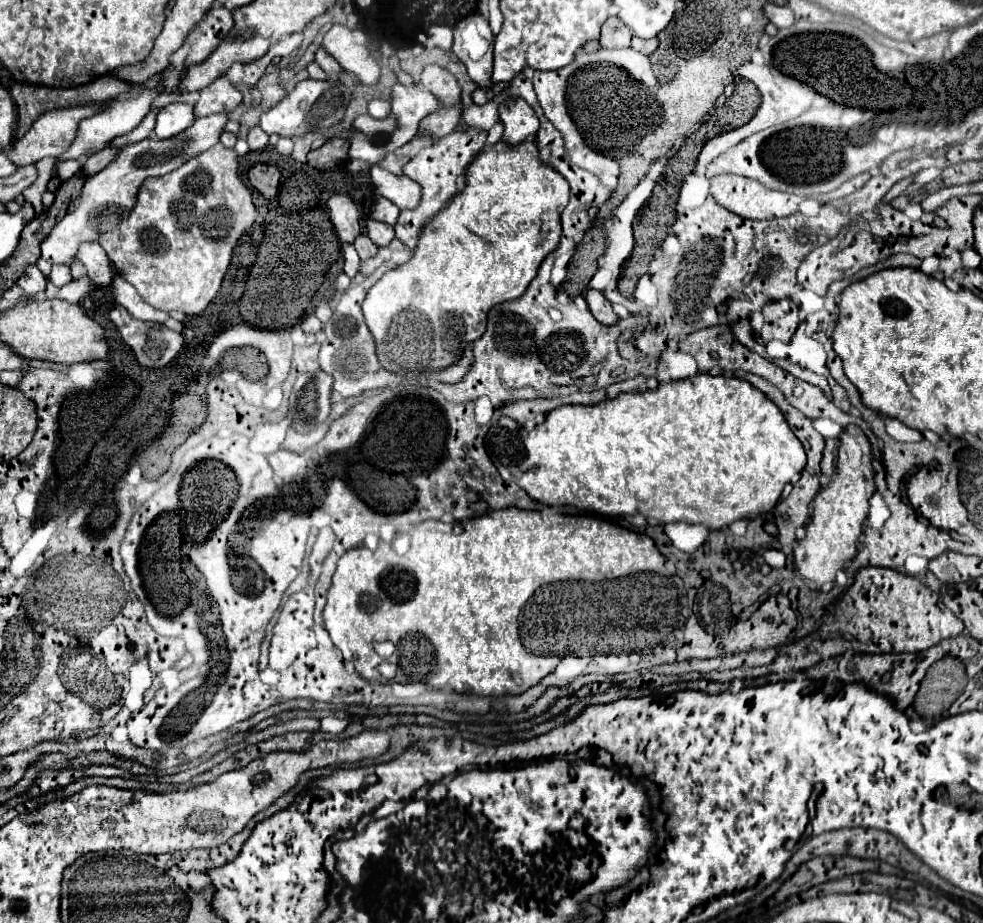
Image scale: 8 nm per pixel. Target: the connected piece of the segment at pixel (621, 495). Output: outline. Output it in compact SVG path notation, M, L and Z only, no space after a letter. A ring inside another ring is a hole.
M699 372L685 380L673 380L667 384L659 384L655 390L619 394L617 398L603 400L593 406L565 404L561 408L551 410L547 414L545 422L537 424L533 430L515 426L515 420L503 416L503 418L499 418L499 422L495 426L489 428L489 432L485 436L485 450L503 480L519 484L531 498L535 498L543 504L549 504L549 506L571 504L571 506L577 506L583 510L593 510L593 512L607 514L607 516L642 514L645 518L657 520L659 524L687 522L687 524L703 524L705 528L711 528L711 530L721 530L739 518L747 518L751 512L771 510L777 504L785 484L789 484L789 480L805 468L805 450L803 450L801 440L791 432L789 424L785 422L785 416L781 414L781 410L777 406L773 406L773 400L767 394L761 394L761 390L757 390L755 386L749 386L749 382L745 382L745 380L727 378L721 374L711 376L707 372ZM517 472L521 472L519 478L515 478Z

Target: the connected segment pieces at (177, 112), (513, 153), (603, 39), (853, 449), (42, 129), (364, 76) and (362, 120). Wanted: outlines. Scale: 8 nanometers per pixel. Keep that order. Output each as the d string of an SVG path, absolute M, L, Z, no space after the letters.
M173 102L167 108L163 108L157 114L157 124L155 124L155 134L165 140L181 134L195 122L195 112L193 104L183 104L183 102Z
M499 140L495 144L483 146L483 150L477 154L477 158L469 164L465 176L467 176L465 188L461 192L457 192L453 196L453 200L449 202L449 206L443 208L443 210L439 210L425 224L425 228L421 230L417 248L413 252L413 258L409 262L405 262L403 266L395 268L393 272L383 274L383 278L367 292L367 298L363 302L363 314L365 314L365 322L367 322L369 330L375 336L377 356L379 356L381 366L385 366L385 370L391 370L391 372L439 370L439 368L445 368L445 366L453 364L453 360L457 360L461 356L463 348L467 348L471 342L475 342L477 338L483 336L489 308L495 306L495 304L499 304L499 302L507 302L507 300L519 298L525 292L525 288L529 286L529 282L535 278L537 268L543 262L543 258L559 246L559 238L561 238L561 212L563 212L563 208L569 202L569 186L567 186L567 180L551 164L545 164L539 158L539 148L535 146L533 140L523 140L523 142L515 144L515 146L509 146L507 142Z
M611 16L601 28L599 42L603 48L625 48L631 42L631 32L625 24L619 22L619 18Z
M845 426L837 446L837 472L831 482L819 490L813 498L811 522L807 524L805 538L795 544L795 566L805 580L811 580L821 588L835 580L835 572L845 566L857 554L857 538L863 528L863 520L869 512L869 498L875 492L871 468L871 444L859 426Z
M75 106L69 110L51 110L49 114L43 114L41 118L37 118L37 122L31 126L31 130L15 142L13 152L9 152L9 160L15 162L17 166L27 166L27 164L35 164L37 160L45 158L45 156L53 156L59 158L61 154L67 152L67 148L71 146L75 134L77 134L77 124L83 118L89 118L93 114L93 106Z
M329 30L323 38L323 48L345 68L351 70L363 84L373 86L379 80L379 66L365 44L359 44L353 32Z
M369 114L357 116L353 120L353 126L361 130L365 136L371 136L375 132L393 132L395 130L395 118L385 118L385 120L375 120Z

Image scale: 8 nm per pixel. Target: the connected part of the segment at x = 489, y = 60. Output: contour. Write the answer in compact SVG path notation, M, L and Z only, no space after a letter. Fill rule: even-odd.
M483 14L463 18L453 28L453 52L467 66L469 78L489 90L489 74L493 68L493 32Z

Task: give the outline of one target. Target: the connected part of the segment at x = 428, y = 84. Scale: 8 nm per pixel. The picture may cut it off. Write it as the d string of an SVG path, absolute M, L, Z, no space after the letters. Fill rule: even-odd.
M427 66L421 74L421 84L431 94L441 98L445 102L445 106L451 106L461 98L461 90L459 90L459 84L457 84L455 76L449 74L441 66Z

